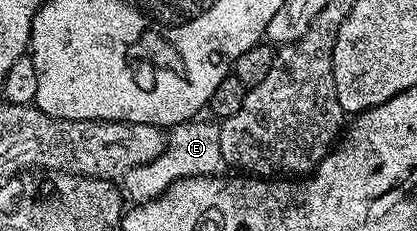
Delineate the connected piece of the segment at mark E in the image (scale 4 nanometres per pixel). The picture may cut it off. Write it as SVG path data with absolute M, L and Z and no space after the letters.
M194 119L185 121L182 125L174 125L168 130L165 150L153 161L145 165L137 165L123 178L123 193L130 202L144 203L160 197L174 181L180 181L182 177L203 177L218 172L223 162L220 155L220 124L212 120L201 121Z

